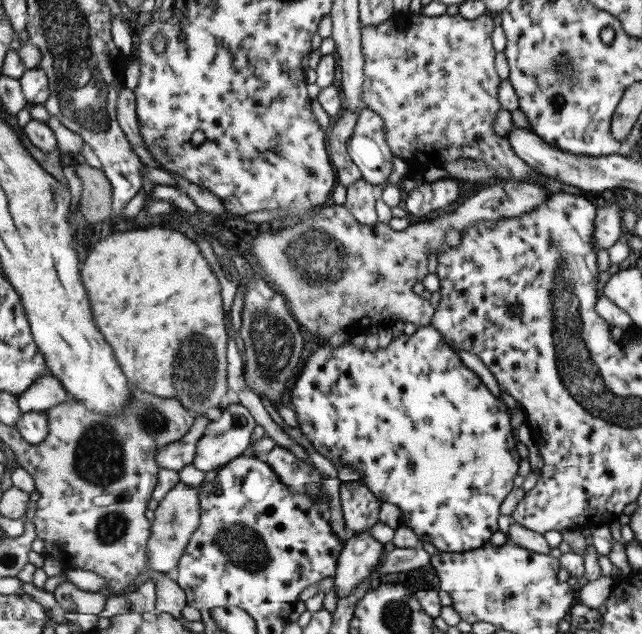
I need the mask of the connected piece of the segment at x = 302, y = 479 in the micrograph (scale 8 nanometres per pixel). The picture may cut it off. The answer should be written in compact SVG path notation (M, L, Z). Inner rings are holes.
M277 446L265 460L292 491L307 493L305 489L307 482L321 482L321 474L313 467L313 464L309 465L309 463L298 460L295 454L287 448Z

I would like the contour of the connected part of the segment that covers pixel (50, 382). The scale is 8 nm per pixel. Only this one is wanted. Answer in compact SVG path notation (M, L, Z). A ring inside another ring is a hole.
M51 372L43 374L29 390L19 396L19 408L23 413L50 411L68 401L70 395Z

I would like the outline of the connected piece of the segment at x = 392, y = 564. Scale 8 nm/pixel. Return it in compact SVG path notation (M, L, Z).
M422 546L415 548L394 548L385 554L385 559L377 568L383 576L391 572L407 572L417 570L432 562L431 555Z

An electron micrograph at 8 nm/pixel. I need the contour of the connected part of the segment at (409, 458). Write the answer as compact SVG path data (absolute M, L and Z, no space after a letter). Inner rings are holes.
M435 326L421 327L417 334L413 336L407 336L406 333L403 333L401 336L393 339L385 349L377 349L374 352L367 350L367 348L359 348L359 346L353 344L351 335L346 338L346 343L337 348L333 348L331 344L321 341L320 347L308 356L305 369L301 372L301 378L297 378L297 384L293 386L292 393L290 394L290 407L294 409L296 413L298 428L304 433L304 436L309 440L317 453L323 455L330 462L331 460L332 462L342 460L344 464L350 464L350 466L358 468L358 470L362 472L362 481L373 491L373 494L375 494L377 498L382 499L382 502L389 502L389 504L396 505L401 510L401 521L403 524L405 526L410 526L419 535L422 542L430 542L434 545L438 552L463 552L473 550L483 546L495 532L499 532L497 520L499 520L499 514L502 514L502 505L504 504L504 500L509 496L509 493L516 487L516 478L517 474L519 474L519 464L521 464L522 459L518 448L519 440L518 438L515 440L515 436L513 436L511 415L509 415L505 403L497 398L497 396L483 384L483 380L481 380L471 368L467 368L467 366L463 364L463 360L461 360L457 351L454 351L451 346L444 343L443 335L441 335L441 332L439 332Z

